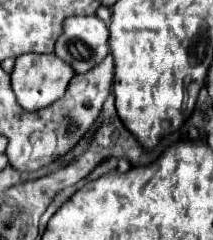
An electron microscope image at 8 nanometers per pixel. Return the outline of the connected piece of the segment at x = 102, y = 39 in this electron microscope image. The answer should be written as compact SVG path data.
M69 17L65 33L55 45L55 55L67 61L75 73L87 73L107 57L107 37L107 25L99 17Z

